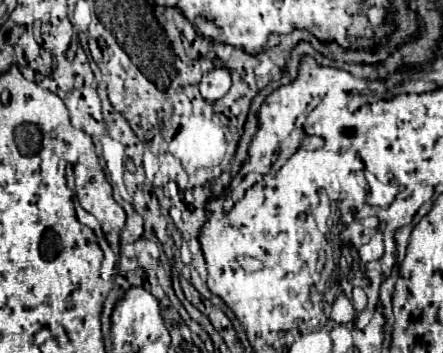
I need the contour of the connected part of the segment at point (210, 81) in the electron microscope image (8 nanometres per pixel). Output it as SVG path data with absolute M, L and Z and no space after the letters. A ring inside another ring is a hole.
M214 67L200 79L200 93L206 101L216 101L228 93L232 85L232 75L228 67Z

